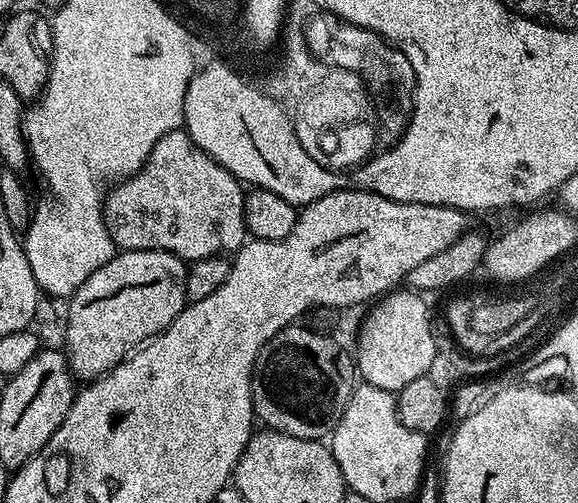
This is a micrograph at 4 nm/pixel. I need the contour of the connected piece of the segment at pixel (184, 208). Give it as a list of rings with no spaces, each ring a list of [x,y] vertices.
[[[180,127],[172,128],[153,147],[144,166],[108,189],[103,200],[105,224],[118,249],[170,252],[186,262],[196,262],[236,253],[247,239],[245,226],[246,189],[226,168],[219,166]]]

